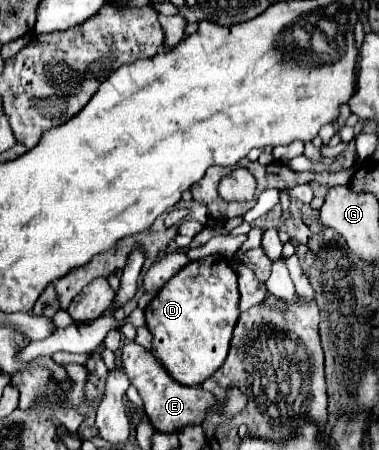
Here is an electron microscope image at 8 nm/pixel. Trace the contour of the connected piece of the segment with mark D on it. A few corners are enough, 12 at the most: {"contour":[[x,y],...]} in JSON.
{"contour":[[189,262],[145,316],[169,376],[201,386],[229,352],[237,274]]}

